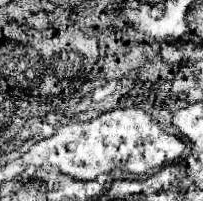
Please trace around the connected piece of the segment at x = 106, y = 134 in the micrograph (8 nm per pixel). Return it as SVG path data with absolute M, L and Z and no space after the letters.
M137 107L113 109L85 123L63 125L55 135L35 143L29 151L33 165L41 167L43 161L57 167L61 173L79 181L97 179L101 173L123 169L133 175L145 175L151 169L165 167L178 161L185 151L185 143L163 131L155 117Z

